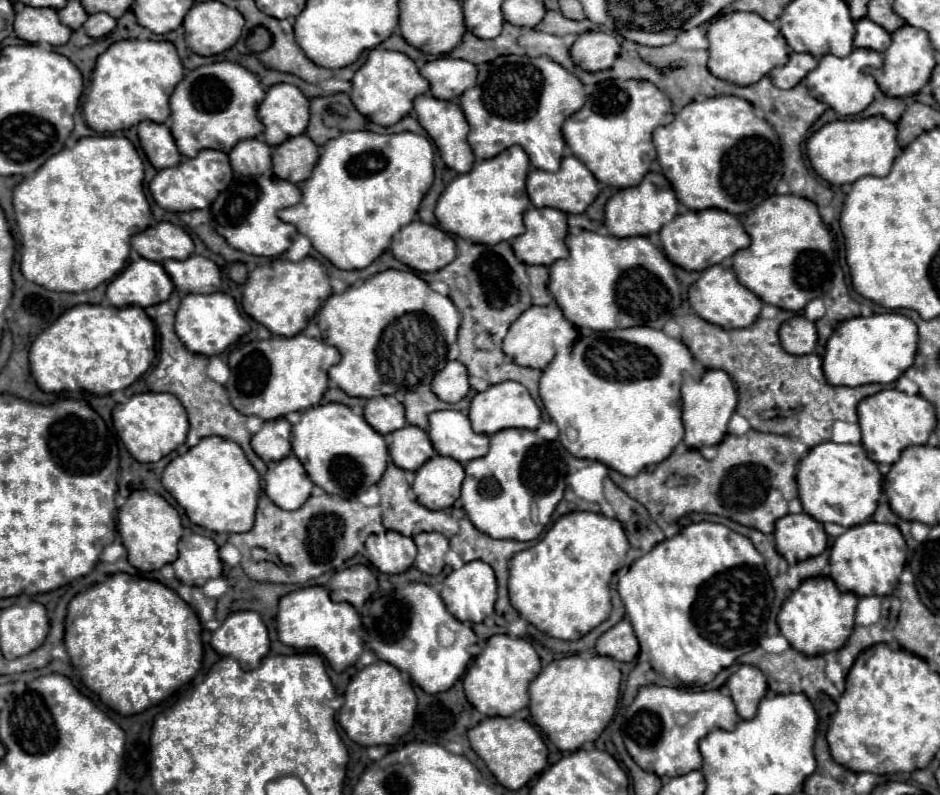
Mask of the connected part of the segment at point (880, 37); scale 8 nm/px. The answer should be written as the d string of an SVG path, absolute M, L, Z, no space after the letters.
M862 17L856 21L856 35L854 35L854 45L856 47L866 47L874 51L886 51L890 45L890 33L870 21L868 17Z

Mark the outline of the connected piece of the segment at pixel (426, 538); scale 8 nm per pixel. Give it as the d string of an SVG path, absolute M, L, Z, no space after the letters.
M418 533L412 539L418 547L414 567L418 567L422 573L438 575L444 569L444 555L450 549L446 537L440 533Z

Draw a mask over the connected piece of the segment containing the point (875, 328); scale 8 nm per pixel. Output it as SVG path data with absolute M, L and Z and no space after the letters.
M882 313L872 317L854 317L842 321L826 343L824 377L830 385L868 385L894 383L912 363L918 349L918 327L900 313Z

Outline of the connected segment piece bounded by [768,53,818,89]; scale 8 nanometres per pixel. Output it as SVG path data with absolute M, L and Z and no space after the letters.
M790 53L790 61L782 67L774 67L770 71L770 79L780 89L792 89L798 85L806 73L810 73L816 67L816 59L810 53Z

